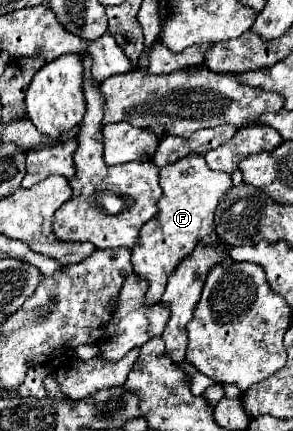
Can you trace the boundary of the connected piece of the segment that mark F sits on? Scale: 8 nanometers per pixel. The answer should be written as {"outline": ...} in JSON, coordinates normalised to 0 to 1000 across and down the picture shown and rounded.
{"outline":[[[631,362],[604,381],[556,385],[543,399],[543,427],[556,436],[556,455],[536,469],[543,492],[488,520],[474,561],[447,575],[447,613],[461,636],[509,654],[509,668],[495,677],[502,710],[522,710],[549,696],[563,659],[597,622],[666,580],[693,548],[727,543],[734,483],[754,459],[795,436],[788,408],[775,408],[768,399],[713,394],[693,362]]]}

